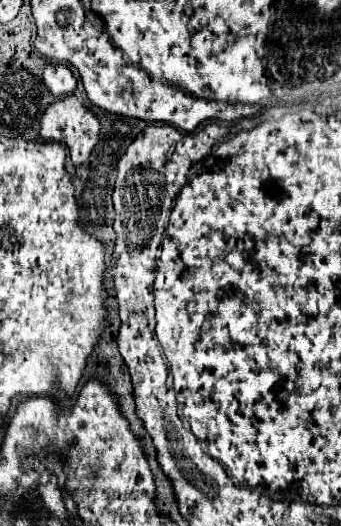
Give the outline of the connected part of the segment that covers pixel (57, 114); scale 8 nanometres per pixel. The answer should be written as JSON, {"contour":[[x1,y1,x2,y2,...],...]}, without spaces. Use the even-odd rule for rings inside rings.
{"contour":[[69,94,67,98,55,100,45,110,45,114,41,118,41,138,47,142,57,140,57,142,67,144,73,164,83,164,99,140,99,120,97,120,95,112,89,110,87,106,83,106,83,102,75,94]]}

